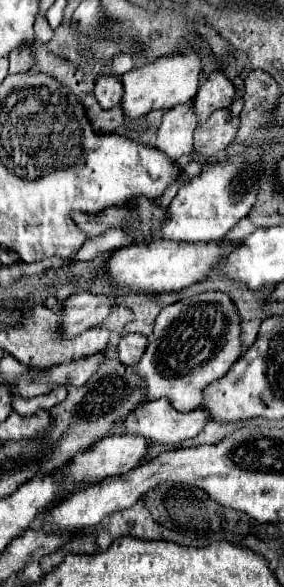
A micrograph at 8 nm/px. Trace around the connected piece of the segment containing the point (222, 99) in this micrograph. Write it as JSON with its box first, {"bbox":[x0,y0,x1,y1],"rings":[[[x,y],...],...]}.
{"bbox":[193,73,235,123],"rings":[[[211,73],[197,91],[197,97],[193,101],[197,123],[205,123],[213,111],[217,109],[229,109],[235,99],[235,87],[233,81],[223,73]]]}

